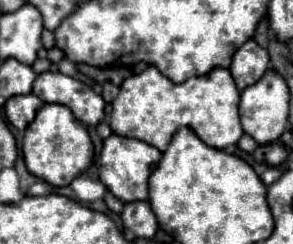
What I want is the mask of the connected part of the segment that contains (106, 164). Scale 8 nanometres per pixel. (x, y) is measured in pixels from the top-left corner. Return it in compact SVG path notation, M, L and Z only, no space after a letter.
M110 134L104 140L102 152L96 160L98 176L102 184L122 202L136 202L136 200L148 200L148 176L152 174L154 166L158 164L162 152L142 140L126 138L118 134Z

